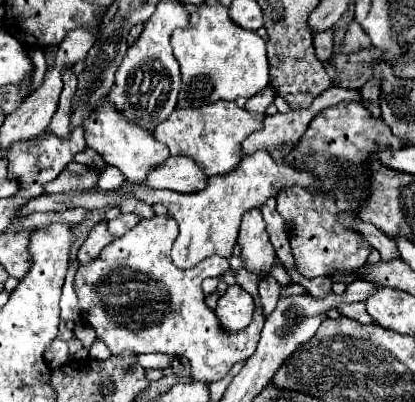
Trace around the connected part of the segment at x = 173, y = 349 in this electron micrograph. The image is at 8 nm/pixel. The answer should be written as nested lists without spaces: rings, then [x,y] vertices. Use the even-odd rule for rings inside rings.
[[[153,215],[151,219],[141,219],[131,231],[123,237],[109,243],[97,259],[89,265],[77,269],[75,275],[75,293],[79,297],[81,315],[83,319],[97,331],[97,337],[107,343],[113,355],[121,351],[135,351],[135,353],[165,353],[165,355],[183,355],[191,363],[191,379],[201,381],[219,381],[223,379],[237,361],[249,359],[259,343],[259,333],[263,327],[263,313],[255,309],[253,323],[239,331],[237,335],[229,335],[217,327],[215,313],[205,305],[205,295],[201,291],[201,283],[207,277],[219,277],[229,269],[229,259],[221,259],[217,255],[203,259],[193,269],[179,269],[173,265],[169,251],[173,241],[177,239],[177,221],[169,215]]]

